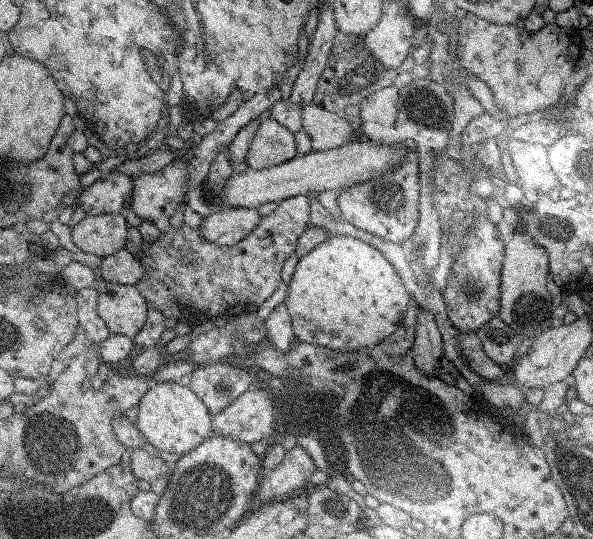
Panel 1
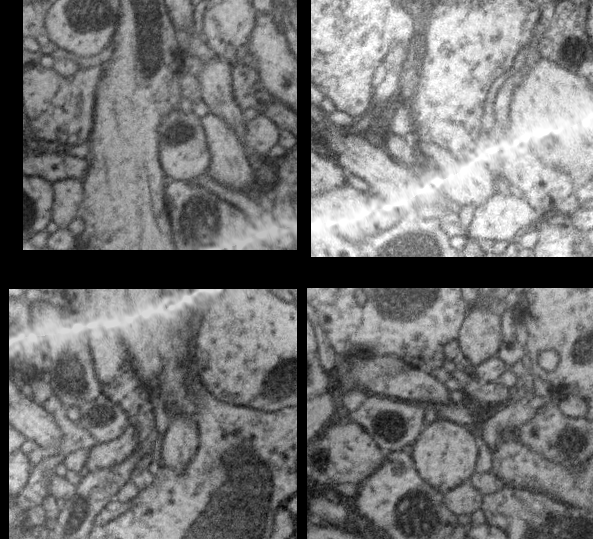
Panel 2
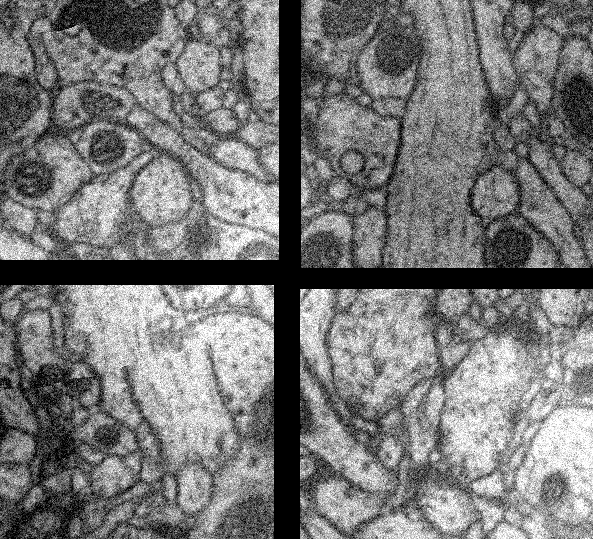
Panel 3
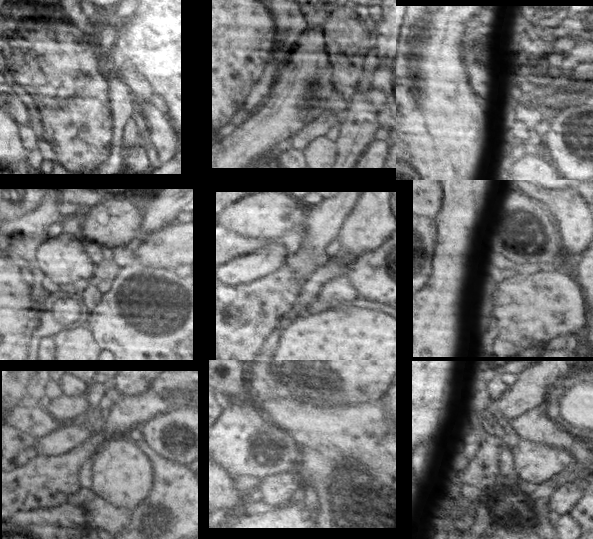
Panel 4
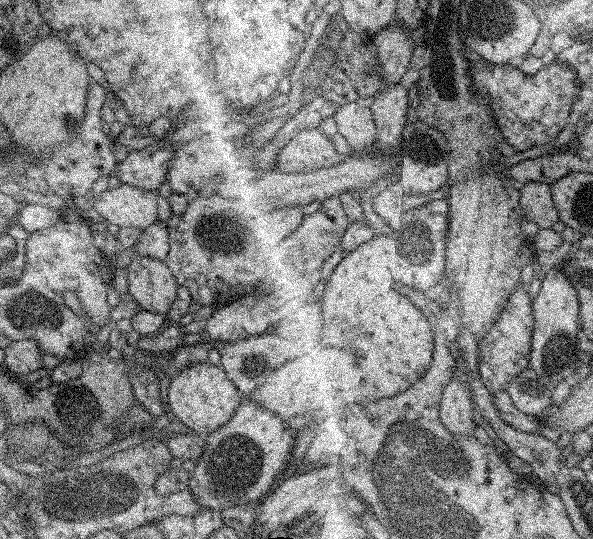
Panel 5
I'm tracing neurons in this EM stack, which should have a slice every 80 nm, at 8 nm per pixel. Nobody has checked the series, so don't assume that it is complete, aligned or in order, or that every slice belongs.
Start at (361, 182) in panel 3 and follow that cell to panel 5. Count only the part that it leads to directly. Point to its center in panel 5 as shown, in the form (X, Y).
(529, 111)

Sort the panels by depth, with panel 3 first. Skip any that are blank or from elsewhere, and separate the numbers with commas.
3, 4, 2, 5, 1

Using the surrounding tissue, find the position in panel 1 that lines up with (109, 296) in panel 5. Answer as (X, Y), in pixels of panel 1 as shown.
(80, 321)

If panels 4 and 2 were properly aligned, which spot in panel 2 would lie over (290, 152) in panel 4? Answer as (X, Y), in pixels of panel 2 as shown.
(291, 128)

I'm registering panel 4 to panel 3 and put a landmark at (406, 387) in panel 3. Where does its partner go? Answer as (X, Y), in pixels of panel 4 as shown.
(150, 81)

